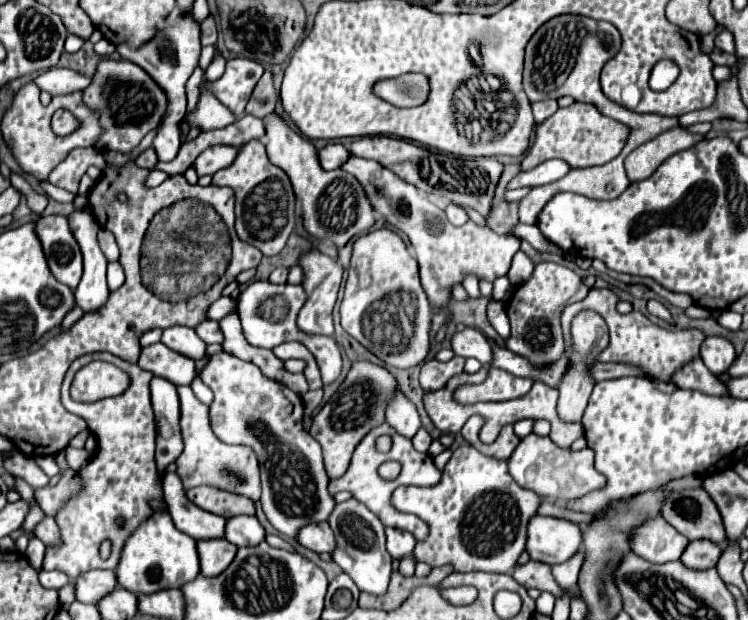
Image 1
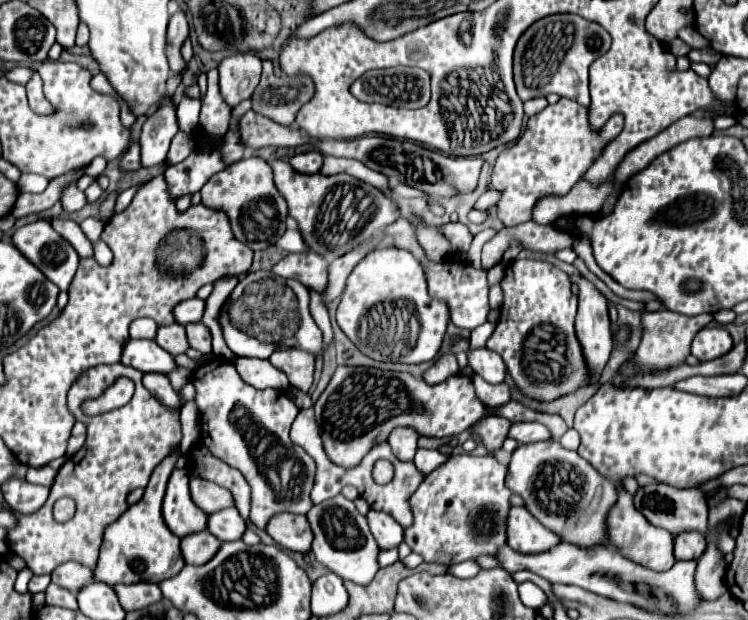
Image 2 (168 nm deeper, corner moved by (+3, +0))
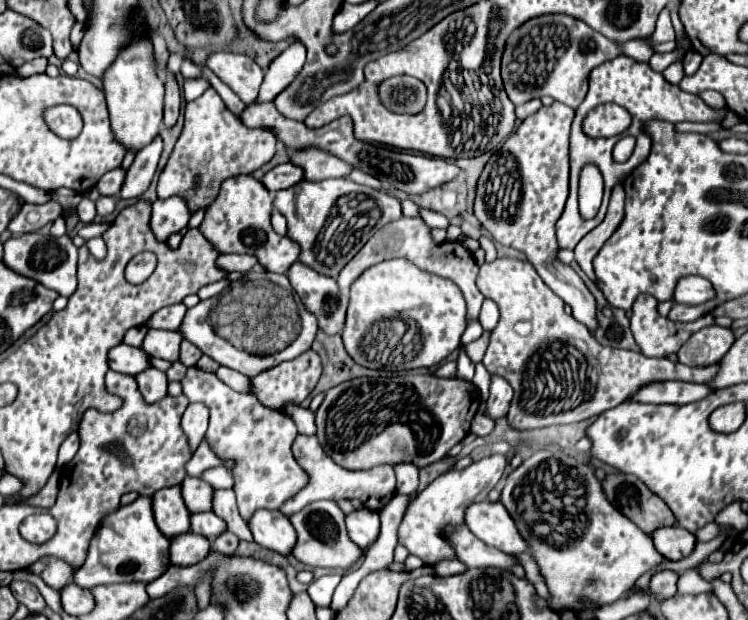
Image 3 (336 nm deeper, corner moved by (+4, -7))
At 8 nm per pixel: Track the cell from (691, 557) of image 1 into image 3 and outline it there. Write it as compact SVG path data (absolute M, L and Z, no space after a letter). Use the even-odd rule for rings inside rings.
M663 527L653 533L653 543L665 559L681 561L695 551L697 537L683 527Z

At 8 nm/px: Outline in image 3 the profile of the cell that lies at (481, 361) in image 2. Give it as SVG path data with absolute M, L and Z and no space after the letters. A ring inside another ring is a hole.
M491 375L491 385L489 385L489 399L487 399L487 413L491 419L499 419L507 413L509 403L513 397L513 389L511 385L499 377L499 375Z

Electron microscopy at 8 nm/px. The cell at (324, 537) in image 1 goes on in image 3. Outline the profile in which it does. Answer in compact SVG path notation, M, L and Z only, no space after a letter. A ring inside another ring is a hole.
M267 509L255 511L255 515L249 521L249 529L259 545L277 551L281 555L289 555L297 541L295 527L291 525L289 517L283 515L281 511Z

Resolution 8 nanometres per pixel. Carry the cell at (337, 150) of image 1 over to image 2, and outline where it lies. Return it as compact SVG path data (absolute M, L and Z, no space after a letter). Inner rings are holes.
M320 152L296 154L290 158L290 166L300 174L316 174L322 166L322 154Z

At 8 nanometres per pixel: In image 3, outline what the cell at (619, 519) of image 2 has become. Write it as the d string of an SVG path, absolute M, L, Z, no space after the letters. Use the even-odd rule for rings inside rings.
M663 569L663 571L657 571L653 577L651 577L651 591L657 595L657 599L669 599L675 595L675 585L677 585L677 573L675 571L669 571L669 569Z

